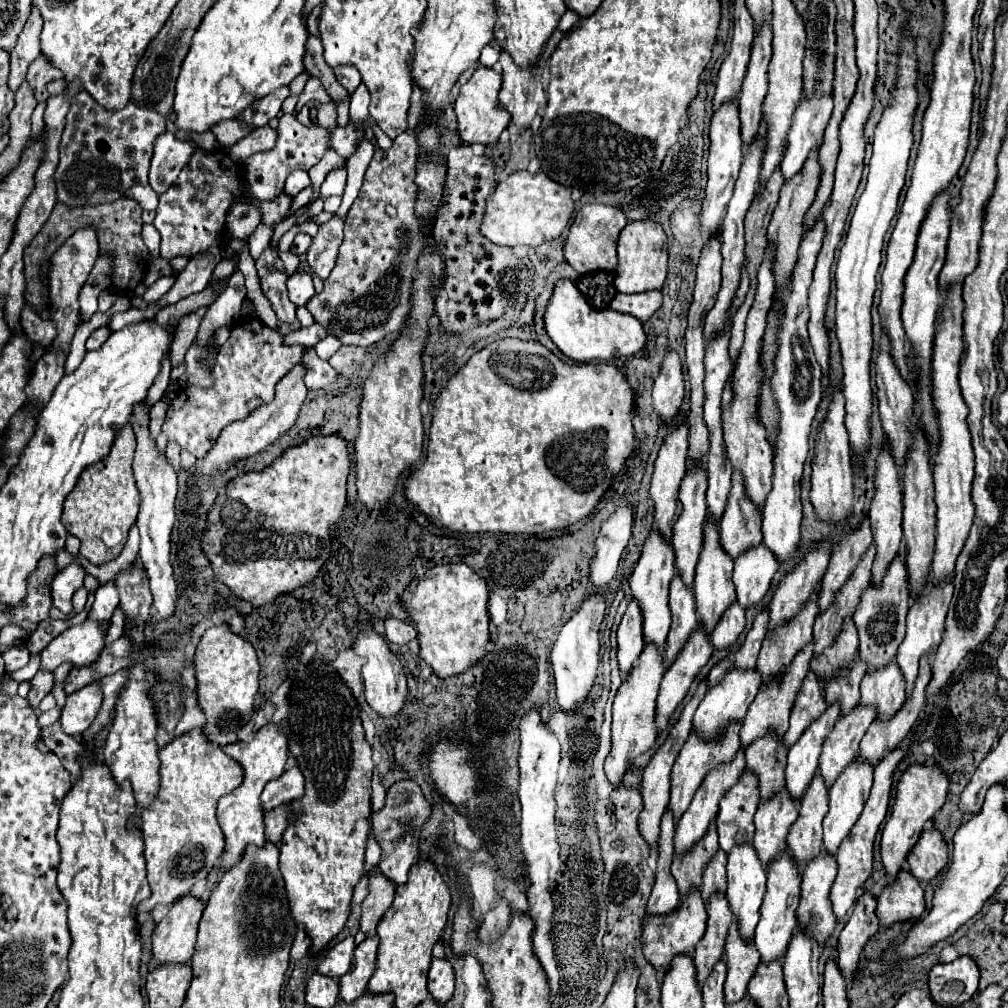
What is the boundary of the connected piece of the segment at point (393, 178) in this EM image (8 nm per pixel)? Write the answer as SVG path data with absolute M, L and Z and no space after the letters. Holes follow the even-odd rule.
M403 132L399 134L395 140L393 140L393 146L389 150L377 150L367 172L365 172L365 180L363 180L363 186L359 190L359 196L357 200L353 202L349 214L347 214L347 220L345 220L345 236L343 236L343 244L339 246L339 254L337 254L337 262L335 262L335 268L331 270L329 278L325 280L325 286L323 286L323 292L313 296L309 302L307 302L307 310L313 314L315 322L321 324L327 334L335 336L337 340L341 340L341 344L355 344L355 346L371 346L379 340L383 340L385 336L389 334L395 334L399 332L399 328L405 324L407 316L409 316L409 300L411 300L411 272L415 270L415 256L419 256L419 220L415 220L415 184L411 184L411 180L415 178L415 136L411 136L409 132ZM345 308L347 310L347 322L339 322L337 320L337 314L339 310Z

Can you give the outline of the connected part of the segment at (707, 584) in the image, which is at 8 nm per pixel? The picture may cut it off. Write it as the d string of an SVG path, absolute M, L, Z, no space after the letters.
M709 518L705 522L703 550L701 550L695 580L693 580L693 590L695 590L695 600L697 600L697 614L699 614L707 634L711 634L711 628L715 626L715 622L719 622L719 616L727 610L727 606L735 602L735 588L733 588L731 572L733 572L733 558L719 544L719 526Z

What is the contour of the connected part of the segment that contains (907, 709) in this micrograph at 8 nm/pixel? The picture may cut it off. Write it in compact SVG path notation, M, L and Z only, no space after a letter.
M923 656L919 662L919 674L915 680L913 694L905 700L903 708L895 712L891 720L879 720L875 718L869 726L867 734L861 740L859 760L867 760L871 764L877 764L883 756L887 756L895 746L909 734L913 724L917 722L919 714L925 708L925 690L931 680L931 660L929 656Z

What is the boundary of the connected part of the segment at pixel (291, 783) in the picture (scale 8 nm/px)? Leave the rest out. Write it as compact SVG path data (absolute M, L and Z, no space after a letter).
M293 766L289 772L283 772L279 778L271 780L267 784L267 788L261 794L261 808L263 812L269 812L277 806L281 806L283 802L295 800L303 796L303 776L299 772L297 766Z

